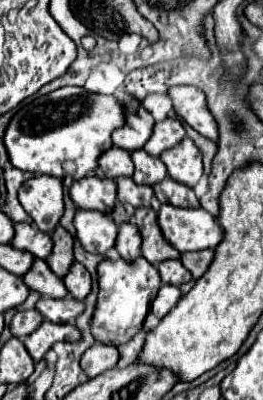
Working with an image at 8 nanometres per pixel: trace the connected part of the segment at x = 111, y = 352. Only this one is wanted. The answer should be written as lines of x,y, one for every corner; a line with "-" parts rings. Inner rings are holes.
96,342
94,346
90,346
90,348
82,354
80,366
82,366
82,370
86,372
88,378
94,378
94,376
102,374
104,370
114,368
116,362
118,362
118,358
120,358
120,354
118,354
118,348
116,348
116,346

